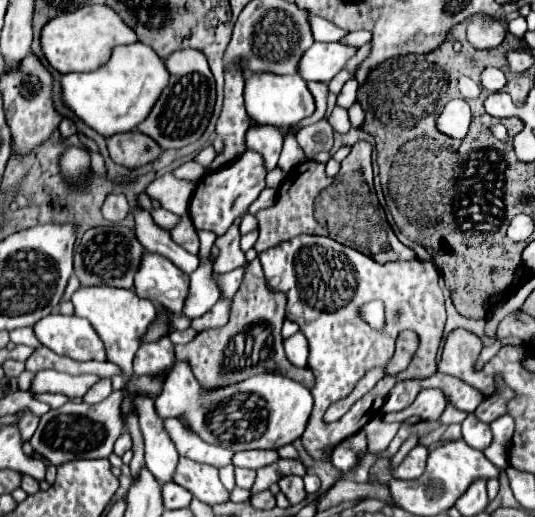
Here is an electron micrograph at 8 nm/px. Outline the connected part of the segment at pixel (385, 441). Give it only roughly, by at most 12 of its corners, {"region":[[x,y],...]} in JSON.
{"region":[[370,420],[364,428],[374,456],[390,446],[398,422]]}

